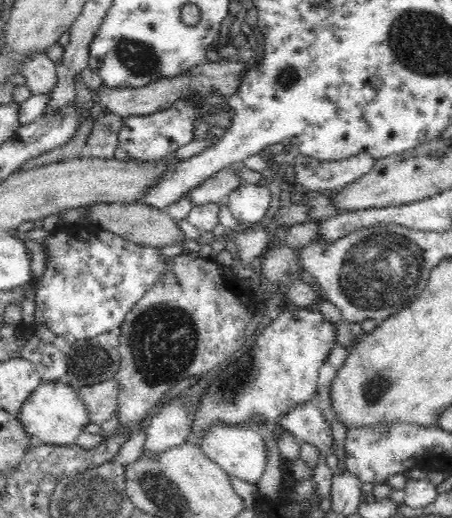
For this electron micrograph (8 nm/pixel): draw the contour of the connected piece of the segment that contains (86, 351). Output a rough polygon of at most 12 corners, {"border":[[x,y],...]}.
{"border":[[120,332],[68,343],[68,375],[77,386],[114,378]]}

